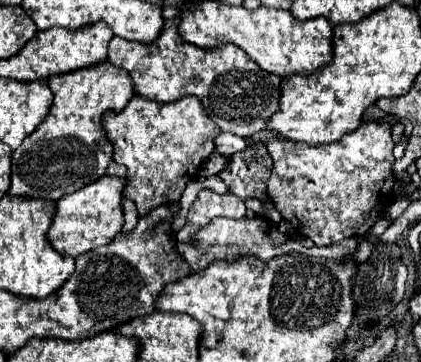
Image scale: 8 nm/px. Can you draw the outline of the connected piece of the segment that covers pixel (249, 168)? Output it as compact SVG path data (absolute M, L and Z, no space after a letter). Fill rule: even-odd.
M248 145L244 151L232 155L232 161L228 167L218 175L230 189L232 195L240 199L248 197L266 197L266 181L270 177L272 159L266 151L266 147L260 145Z

